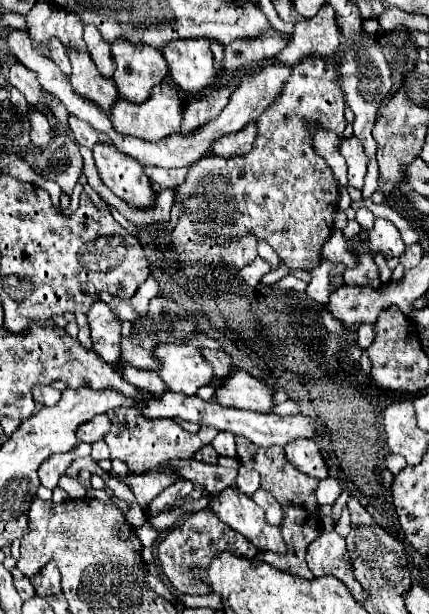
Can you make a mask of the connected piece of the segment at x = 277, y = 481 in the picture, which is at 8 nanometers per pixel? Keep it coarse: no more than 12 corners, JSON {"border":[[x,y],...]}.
{"border":[[236,437],[238,461],[284,507],[286,555],[260,559],[314,579],[306,547],[322,533],[312,491],[282,447],[260,449]]}

